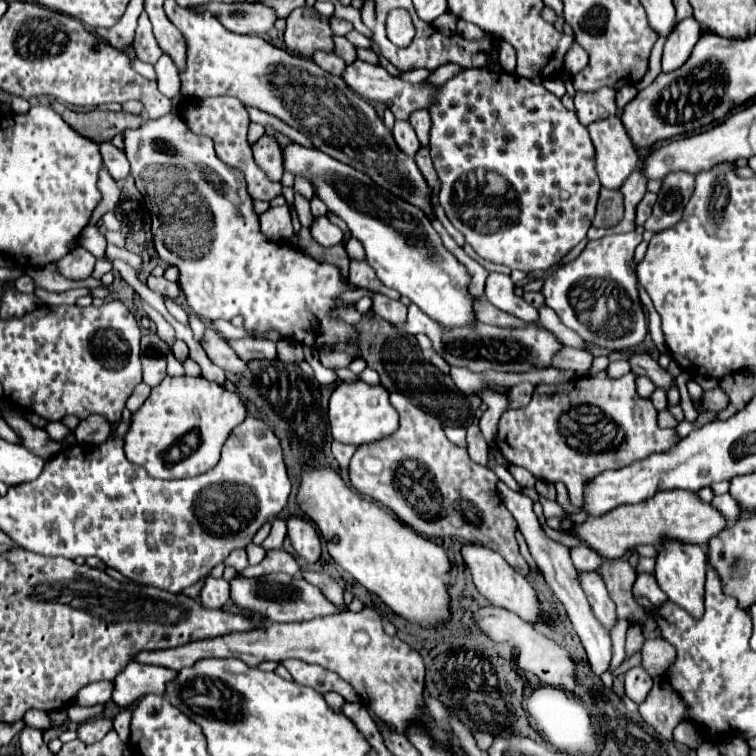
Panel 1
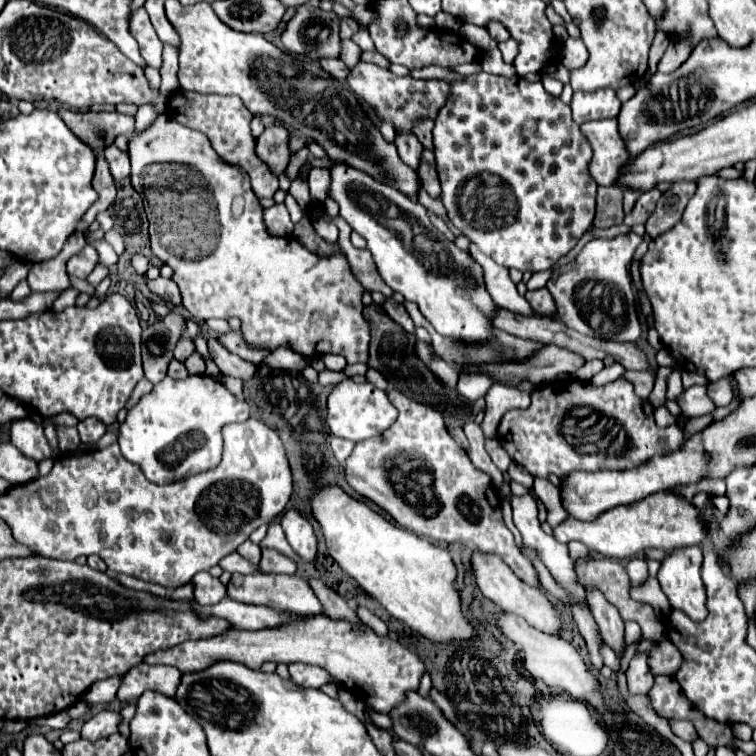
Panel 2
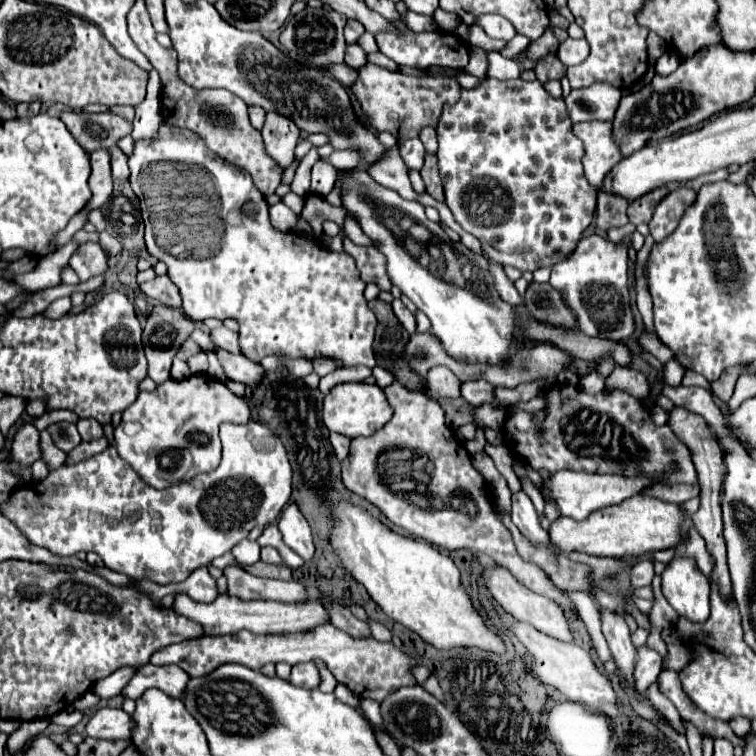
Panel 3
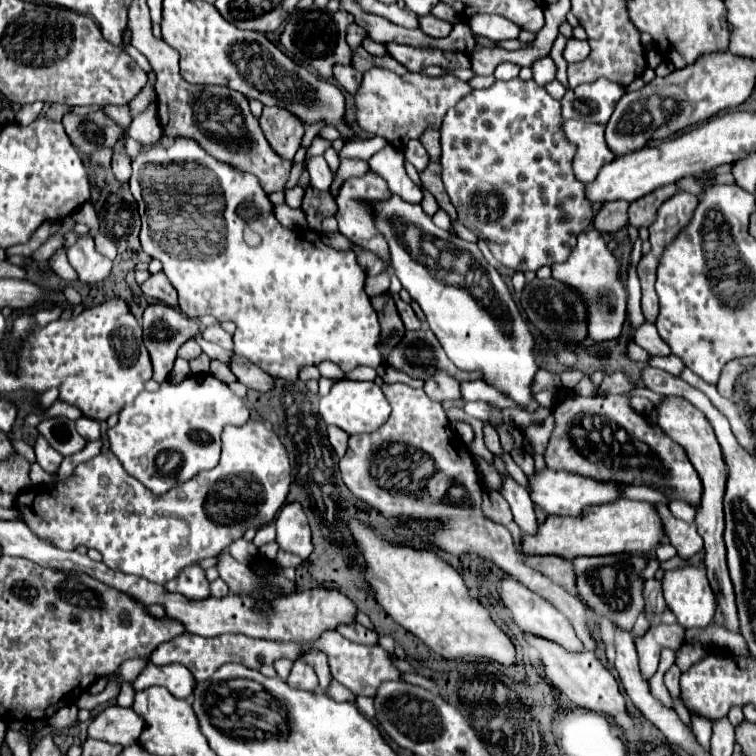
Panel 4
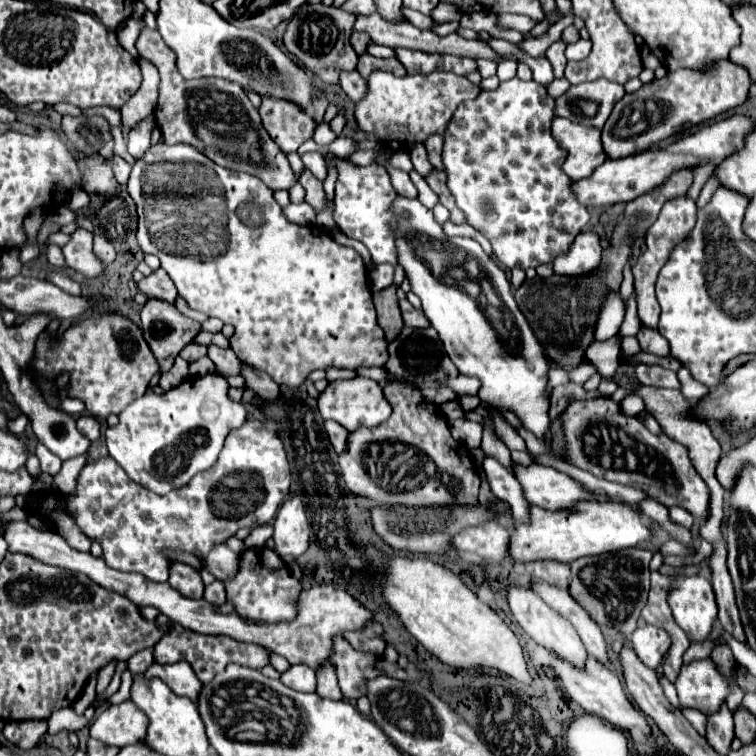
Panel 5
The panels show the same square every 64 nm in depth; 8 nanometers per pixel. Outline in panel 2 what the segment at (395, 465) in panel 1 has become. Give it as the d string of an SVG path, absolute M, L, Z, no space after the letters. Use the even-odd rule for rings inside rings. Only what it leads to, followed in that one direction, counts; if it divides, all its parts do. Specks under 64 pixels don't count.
M396 386L386 392L398 410L398 420L378 438L362 440L354 446L344 466L346 482L416 536L432 542L466 544L474 552L498 554L522 582L542 590L536 568L520 554L512 532L502 520L490 476L472 466L466 450L448 434L440 410L408 398Z

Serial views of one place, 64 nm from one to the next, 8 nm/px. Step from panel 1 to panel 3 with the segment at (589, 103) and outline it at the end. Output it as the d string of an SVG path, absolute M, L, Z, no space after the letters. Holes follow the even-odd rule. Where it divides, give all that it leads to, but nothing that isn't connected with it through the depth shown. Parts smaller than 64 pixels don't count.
M596 82L594 86L572 90L564 102L572 122L584 120L612 120L622 98L622 90L608 84Z

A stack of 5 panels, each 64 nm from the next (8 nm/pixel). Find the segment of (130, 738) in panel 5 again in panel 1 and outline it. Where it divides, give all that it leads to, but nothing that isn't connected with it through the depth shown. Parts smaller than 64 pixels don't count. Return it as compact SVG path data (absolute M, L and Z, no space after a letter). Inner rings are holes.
M98 716L98 718L86 720L78 728L78 738L86 744L94 744L94 742L100 742L110 730L112 730L112 720L104 718L104 716Z

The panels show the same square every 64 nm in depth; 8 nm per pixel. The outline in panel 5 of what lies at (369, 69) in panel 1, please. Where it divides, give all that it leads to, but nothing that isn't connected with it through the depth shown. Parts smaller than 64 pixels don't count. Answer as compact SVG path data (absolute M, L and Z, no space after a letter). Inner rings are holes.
M376 70L368 78L370 92L356 104L356 120L364 132L376 134L382 144L392 150L408 148L426 138L446 134L446 126L454 116L458 104L474 100L480 94L480 86L472 84L466 76L454 72L432 72L396 78L392 72Z

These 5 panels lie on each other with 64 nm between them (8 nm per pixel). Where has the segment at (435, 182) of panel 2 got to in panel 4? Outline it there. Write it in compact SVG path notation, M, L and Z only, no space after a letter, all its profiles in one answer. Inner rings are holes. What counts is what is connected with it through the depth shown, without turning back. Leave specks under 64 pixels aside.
M430 164L430 166L420 174L420 180L422 180L422 184L434 194L434 198L436 198L438 204L440 204L440 208L444 208L444 210L450 214L450 218L456 222L456 220L458 220L458 214L456 214L454 206L450 206L450 198L448 198L446 190L444 190L440 164Z

